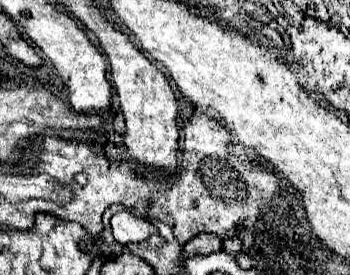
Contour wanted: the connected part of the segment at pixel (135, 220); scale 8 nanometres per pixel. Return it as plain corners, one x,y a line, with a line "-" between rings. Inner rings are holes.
121,211
111,217
111,229
113,237
131,237
131,241
143,241
156,232
157,228
144,218
135,217
129,211

